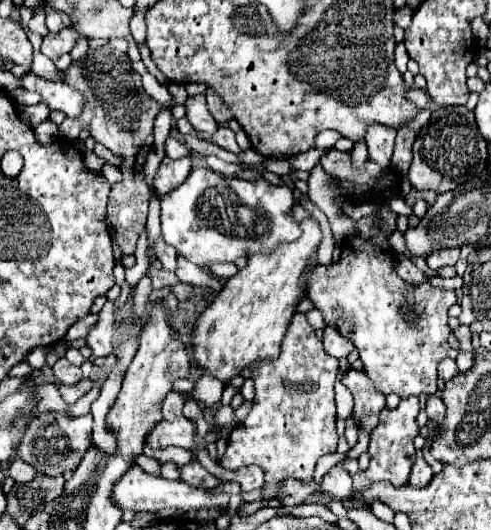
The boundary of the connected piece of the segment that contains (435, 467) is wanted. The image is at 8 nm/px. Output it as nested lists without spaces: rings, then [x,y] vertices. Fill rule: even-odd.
[[[426,439],[426,443],[424,448],[422,449],[423,457],[427,461],[427,463],[432,468],[433,473],[436,475],[437,473],[441,473],[443,470],[443,465],[439,461],[437,461],[430,453],[430,446],[432,441]]]

